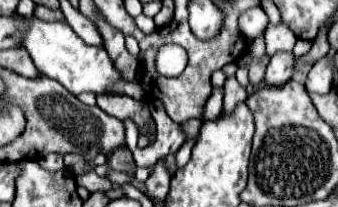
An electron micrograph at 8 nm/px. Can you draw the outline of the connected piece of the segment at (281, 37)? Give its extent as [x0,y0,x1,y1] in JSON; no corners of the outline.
[265,21,297,55]

